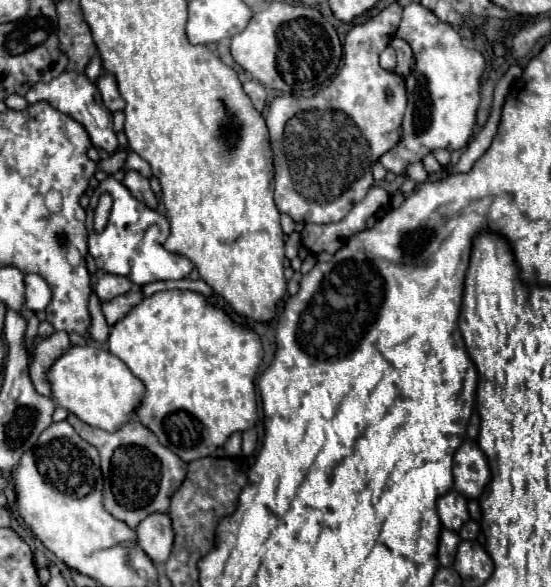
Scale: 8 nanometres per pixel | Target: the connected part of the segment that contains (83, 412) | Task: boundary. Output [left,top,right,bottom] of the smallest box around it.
[47,346,145,432]

